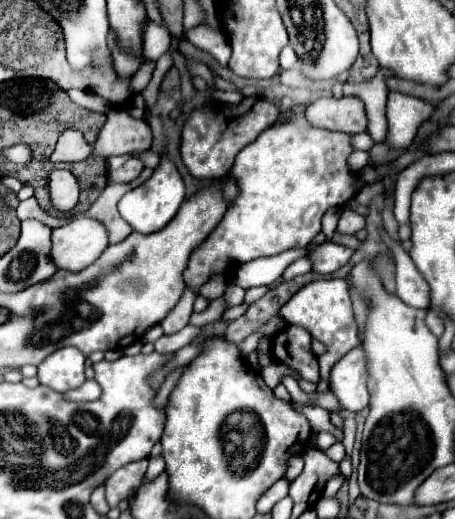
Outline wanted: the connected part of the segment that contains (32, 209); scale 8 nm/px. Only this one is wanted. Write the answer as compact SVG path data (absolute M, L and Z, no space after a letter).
M31 197L31 199L27 199L27 201L21 201L19 206L17 207L17 217L23 221L23 219L41 219L41 221L45 221L45 225L49 225L49 227L59 227L59 225L63 225L63 221L61 219L55 219L55 217L51 217L49 213L45 213L41 207L39 207L39 203L37 203L37 199L35 197Z

